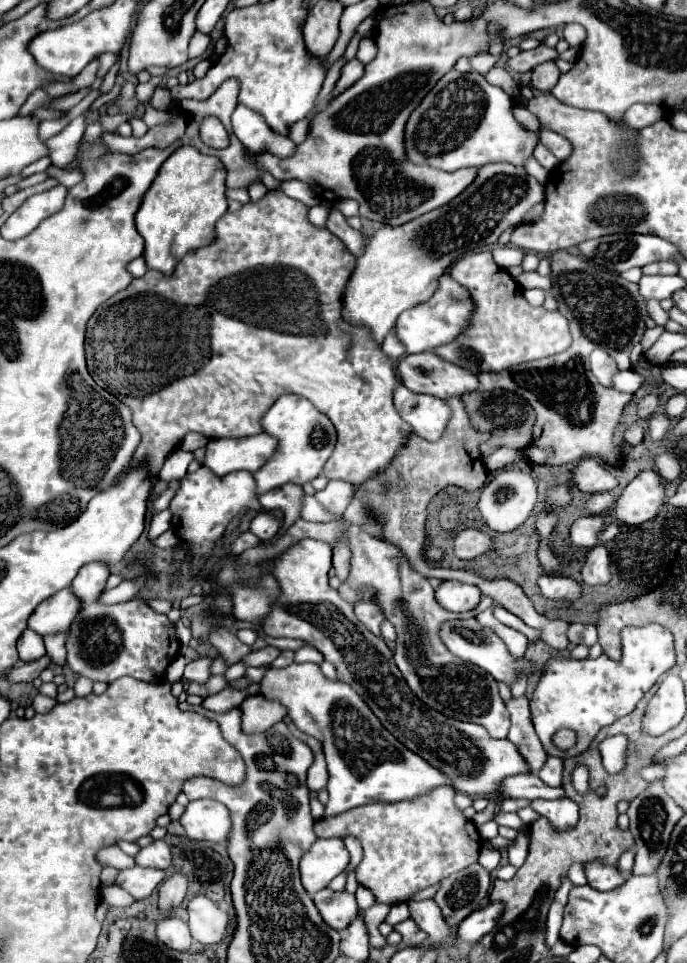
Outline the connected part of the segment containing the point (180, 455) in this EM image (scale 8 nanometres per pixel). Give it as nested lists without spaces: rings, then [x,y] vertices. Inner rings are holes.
[[[176,449],[165,460],[162,469],[159,472],[159,478],[170,482],[173,479],[181,479],[188,472],[188,466],[194,454],[191,452]]]

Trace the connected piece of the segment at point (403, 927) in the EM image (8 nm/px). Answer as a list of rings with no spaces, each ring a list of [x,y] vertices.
[[[410,918],[404,920],[404,922],[400,922],[400,924],[396,924],[394,930],[398,930],[402,934],[402,946],[422,946],[428,940],[426,932],[422,932],[414,924],[414,920],[410,920]]]

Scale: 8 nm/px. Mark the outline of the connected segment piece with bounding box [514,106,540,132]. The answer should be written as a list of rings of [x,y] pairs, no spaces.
[[[514,108],[514,114],[516,114],[516,120],[524,126],[524,128],[528,128],[528,130],[534,130],[534,132],[538,132],[540,130],[540,122],[538,124],[532,124],[534,122],[534,116],[526,110],[526,108]]]

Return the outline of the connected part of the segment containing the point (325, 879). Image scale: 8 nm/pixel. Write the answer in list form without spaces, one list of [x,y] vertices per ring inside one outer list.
[[[316,840],[300,862],[302,886],[308,894],[326,888],[332,878],[342,874],[348,862],[350,854],[342,840]]]

